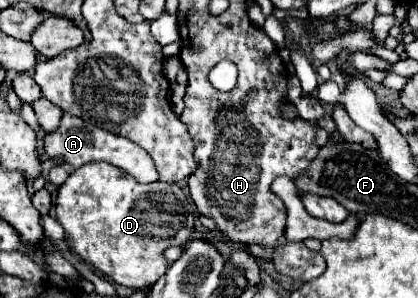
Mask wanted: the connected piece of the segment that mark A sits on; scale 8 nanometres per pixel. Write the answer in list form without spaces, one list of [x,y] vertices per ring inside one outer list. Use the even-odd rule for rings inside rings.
[[[69,113],[63,115],[61,125],[55,133],[45,135],[45,153],[53,159],[53,167],[49,171],[49,181],[53,185],[61,185],[65,183],[65,179],[79,169],[85,163],[93,163],[93,161],[105,161],[111,165],[117,165],[119,169],[123,169],[125,173],[133,175],[139,183],[153,183],[157,181],[157,171],[153,165],[153,159],[143,151],[143,147],[137,147],[135,143],[131,143],[125,137],[117,137],[105,129],[99,129],[91,123],[85,123],[83,119],[77,119]]]

